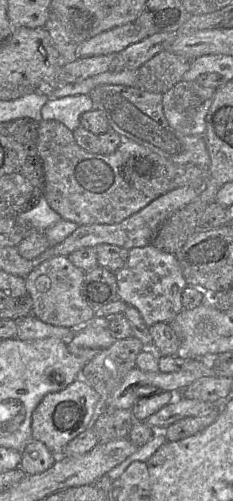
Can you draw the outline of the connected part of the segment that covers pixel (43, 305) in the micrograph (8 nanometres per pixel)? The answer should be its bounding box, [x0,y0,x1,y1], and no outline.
[24,256,94,327]

